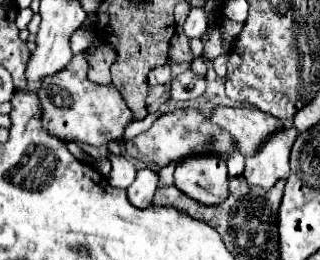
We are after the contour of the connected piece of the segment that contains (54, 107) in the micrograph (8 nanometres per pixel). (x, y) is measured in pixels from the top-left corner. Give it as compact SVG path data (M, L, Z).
M89 49L71 57L65 69L45 77L39 89L41 125L55 137L89 145L107 145L111 139L123 139L123 127L133 121L131 109L113 85L97 85L87 79Z

